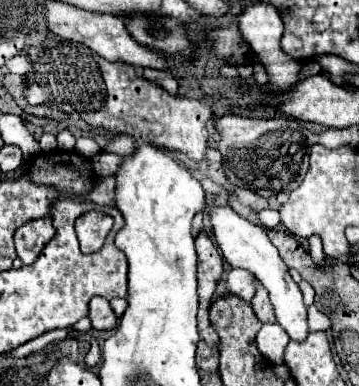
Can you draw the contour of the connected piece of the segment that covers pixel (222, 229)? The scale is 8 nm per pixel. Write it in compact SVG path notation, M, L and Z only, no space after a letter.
M213 207L213 209L209 209L209 213L211 213L211 221L213 221L213 233L217 233L217 245L221 247L227 263L231 267L243 267L243 269L251 271L263 283L263 287L269 291L277 323L281 327L285 327L285 331L289 333L291 339L303 341L309 333L309 327L307 327L307 309L301 299L301 289L291 279L287 265L283 263L283 259L279 257L279 251L269 241L265 229L239 217L231 207Z

